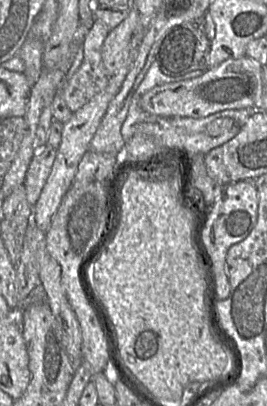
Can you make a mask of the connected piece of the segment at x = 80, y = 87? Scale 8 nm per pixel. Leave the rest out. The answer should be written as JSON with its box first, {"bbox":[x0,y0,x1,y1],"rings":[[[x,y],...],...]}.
{"bbox":[63,20,109,112],"rings":[[[95,20],[82,43],[83,60],[77,71],[64,79],[63,97],[71,111],[76,112],[102,91],[109,76],[102,61],[102,47],[109,33],[106,25]]]}

